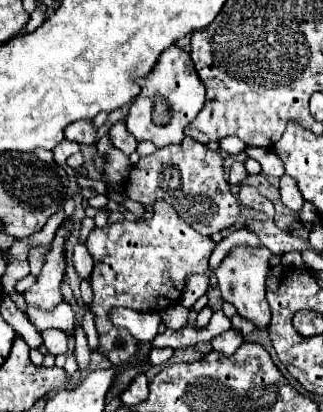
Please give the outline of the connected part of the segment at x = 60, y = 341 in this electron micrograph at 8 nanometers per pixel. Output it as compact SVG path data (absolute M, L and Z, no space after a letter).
M47 329L41 333L41 337L45 339L45 347L51 355L63 355L67 353L69 347L69 335L61 329Z

